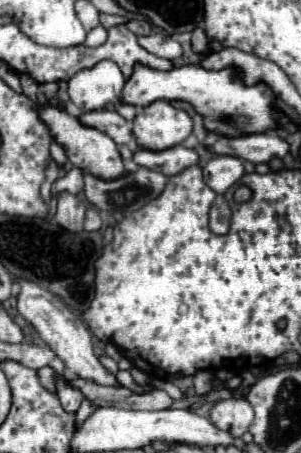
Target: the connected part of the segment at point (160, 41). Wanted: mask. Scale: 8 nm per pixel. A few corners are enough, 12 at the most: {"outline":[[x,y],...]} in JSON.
{"outline":[[169,35],[139,37],[141,47],[157,57],[175,61],[181,43]]}

